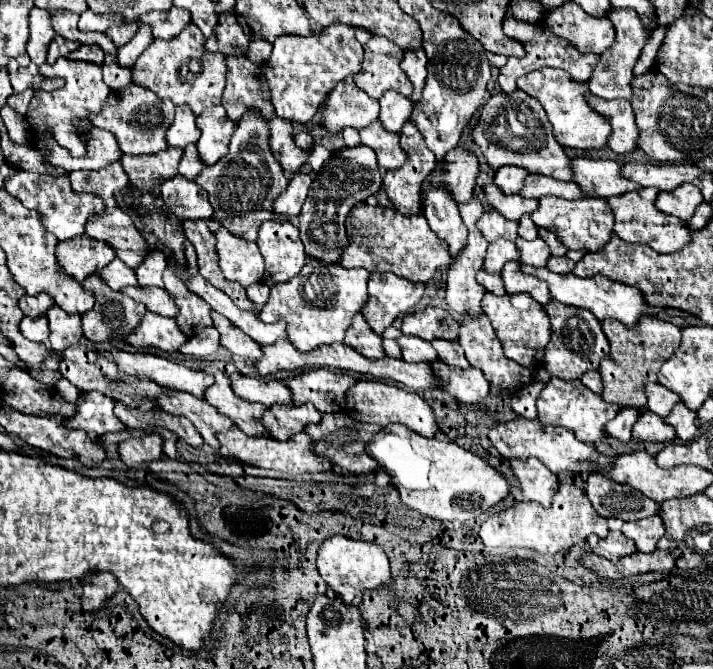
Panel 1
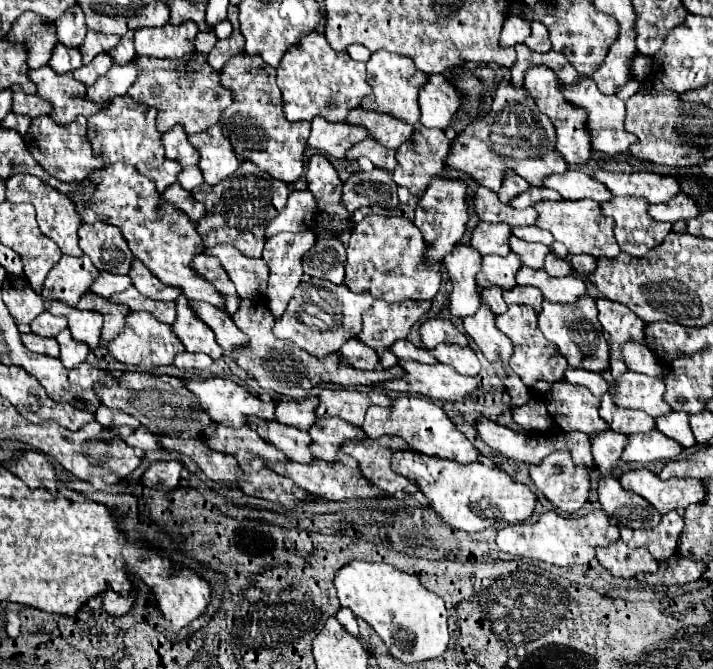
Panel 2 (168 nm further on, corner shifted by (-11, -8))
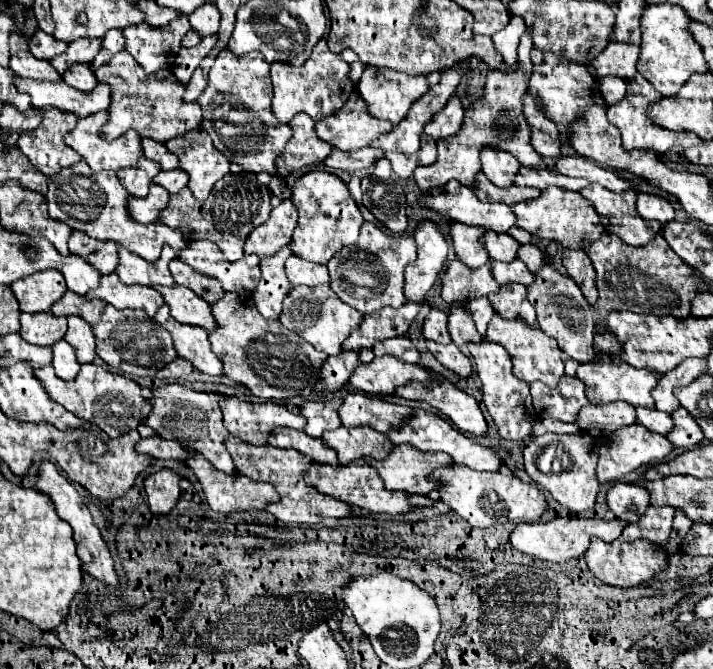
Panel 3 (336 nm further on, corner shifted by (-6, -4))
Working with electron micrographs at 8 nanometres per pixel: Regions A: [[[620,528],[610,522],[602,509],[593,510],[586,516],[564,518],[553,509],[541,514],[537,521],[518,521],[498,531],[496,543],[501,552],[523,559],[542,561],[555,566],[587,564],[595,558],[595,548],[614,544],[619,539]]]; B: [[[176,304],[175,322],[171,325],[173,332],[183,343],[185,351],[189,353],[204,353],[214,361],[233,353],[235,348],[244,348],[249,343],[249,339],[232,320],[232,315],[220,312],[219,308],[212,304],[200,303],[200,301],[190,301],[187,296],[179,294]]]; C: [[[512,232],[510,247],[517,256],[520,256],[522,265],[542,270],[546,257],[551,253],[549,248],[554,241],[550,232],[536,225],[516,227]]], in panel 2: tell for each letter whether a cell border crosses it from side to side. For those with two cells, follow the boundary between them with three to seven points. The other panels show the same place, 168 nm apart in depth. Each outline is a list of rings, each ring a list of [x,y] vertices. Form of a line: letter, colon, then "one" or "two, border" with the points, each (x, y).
A: one
B: two, border (190, 301), (189, 304), (214, 333), (214, 338), (225, 354)
C: two, border (513, 235), (529, 242), (542, 242), (549, 247)

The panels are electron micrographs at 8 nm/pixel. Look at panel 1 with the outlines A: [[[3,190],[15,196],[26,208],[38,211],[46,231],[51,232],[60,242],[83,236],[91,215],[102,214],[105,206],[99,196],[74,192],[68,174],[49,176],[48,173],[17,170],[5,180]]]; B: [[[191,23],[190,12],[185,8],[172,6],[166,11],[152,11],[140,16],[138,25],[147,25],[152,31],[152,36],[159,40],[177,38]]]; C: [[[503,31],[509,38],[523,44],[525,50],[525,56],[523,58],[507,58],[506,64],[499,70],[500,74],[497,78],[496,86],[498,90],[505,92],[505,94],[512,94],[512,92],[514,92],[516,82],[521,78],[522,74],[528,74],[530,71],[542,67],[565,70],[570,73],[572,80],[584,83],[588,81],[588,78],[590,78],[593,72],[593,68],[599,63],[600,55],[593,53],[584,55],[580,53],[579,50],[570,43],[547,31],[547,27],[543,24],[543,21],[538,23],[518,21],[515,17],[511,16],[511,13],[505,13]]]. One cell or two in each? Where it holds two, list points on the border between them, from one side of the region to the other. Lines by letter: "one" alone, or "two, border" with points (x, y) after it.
A: one
B: one
C: one

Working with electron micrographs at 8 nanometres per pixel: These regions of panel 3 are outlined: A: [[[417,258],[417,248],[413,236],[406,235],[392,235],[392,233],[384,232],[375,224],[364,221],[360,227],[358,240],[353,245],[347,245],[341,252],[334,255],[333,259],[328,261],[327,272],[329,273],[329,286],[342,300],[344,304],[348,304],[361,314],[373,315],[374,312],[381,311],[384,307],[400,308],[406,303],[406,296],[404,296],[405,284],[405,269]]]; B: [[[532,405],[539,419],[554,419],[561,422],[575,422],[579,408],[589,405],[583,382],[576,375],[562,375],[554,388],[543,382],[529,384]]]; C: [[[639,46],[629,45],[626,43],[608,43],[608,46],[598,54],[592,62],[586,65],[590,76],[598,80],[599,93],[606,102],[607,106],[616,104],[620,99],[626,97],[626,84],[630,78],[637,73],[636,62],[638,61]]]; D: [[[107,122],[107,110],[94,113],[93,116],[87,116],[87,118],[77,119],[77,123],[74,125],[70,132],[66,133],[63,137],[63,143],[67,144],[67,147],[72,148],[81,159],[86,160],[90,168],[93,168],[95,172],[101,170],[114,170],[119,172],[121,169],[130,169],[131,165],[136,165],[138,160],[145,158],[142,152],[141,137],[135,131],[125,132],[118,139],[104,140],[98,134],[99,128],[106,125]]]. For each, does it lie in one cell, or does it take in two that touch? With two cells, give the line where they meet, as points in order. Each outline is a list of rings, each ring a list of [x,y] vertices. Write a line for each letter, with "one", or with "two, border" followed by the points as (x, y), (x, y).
A: one
B: one
C: two, border (598, 80), (605, 75), (613, 74), (626, 81)
D: one

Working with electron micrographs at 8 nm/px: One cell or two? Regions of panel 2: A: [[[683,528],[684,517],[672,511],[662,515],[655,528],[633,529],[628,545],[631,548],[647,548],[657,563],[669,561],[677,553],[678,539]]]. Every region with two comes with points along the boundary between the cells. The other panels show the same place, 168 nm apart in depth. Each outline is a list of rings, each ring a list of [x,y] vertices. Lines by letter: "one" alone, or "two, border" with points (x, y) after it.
A: one

